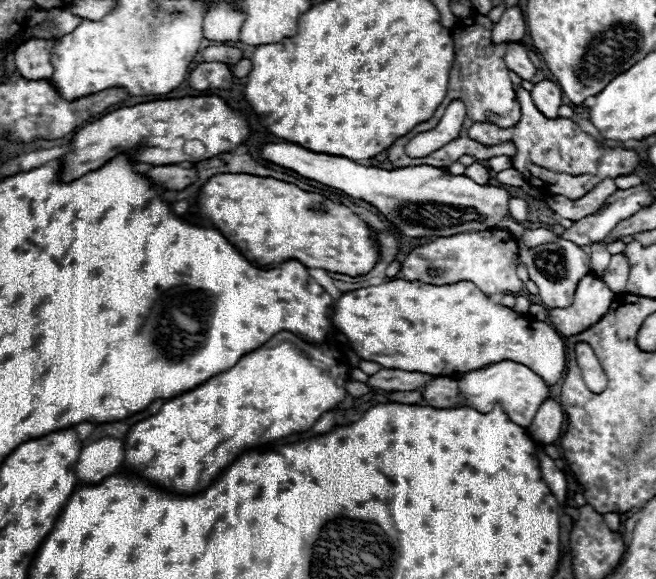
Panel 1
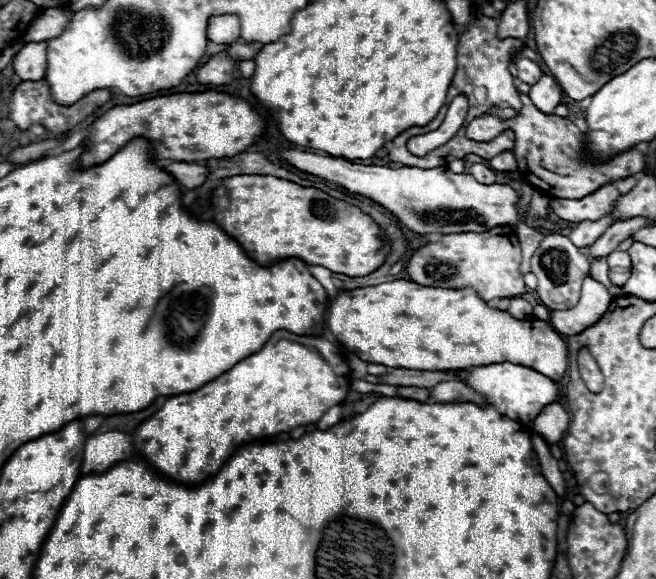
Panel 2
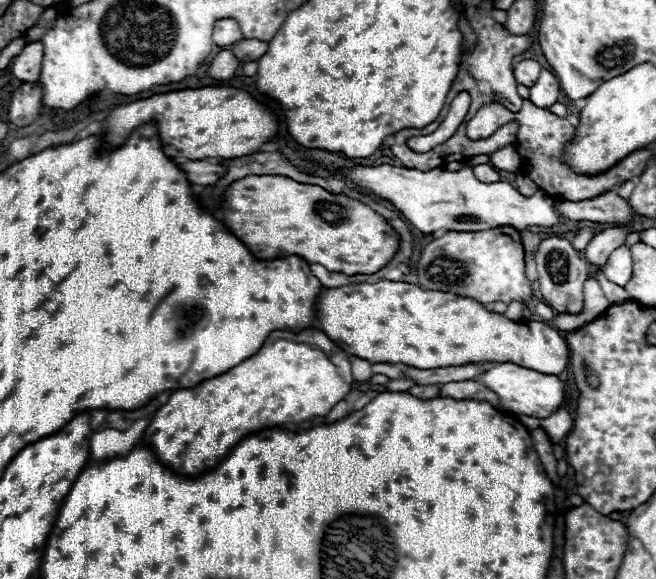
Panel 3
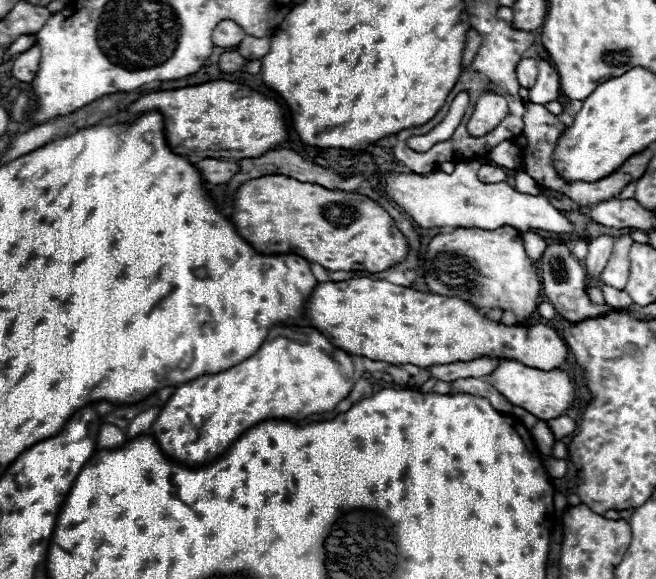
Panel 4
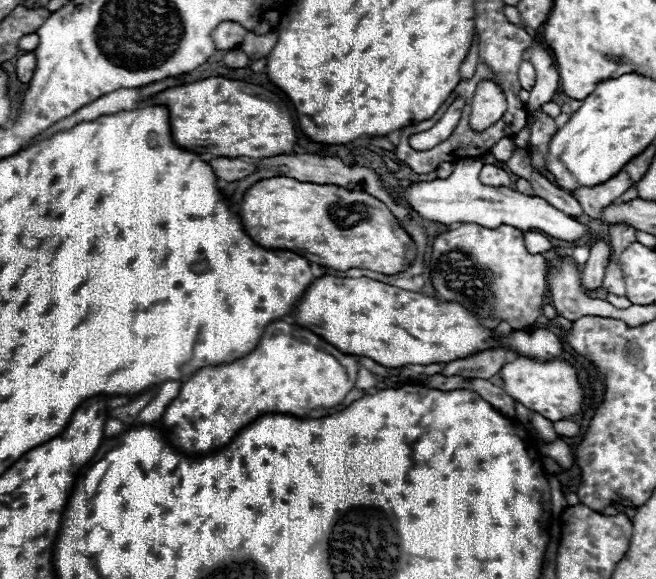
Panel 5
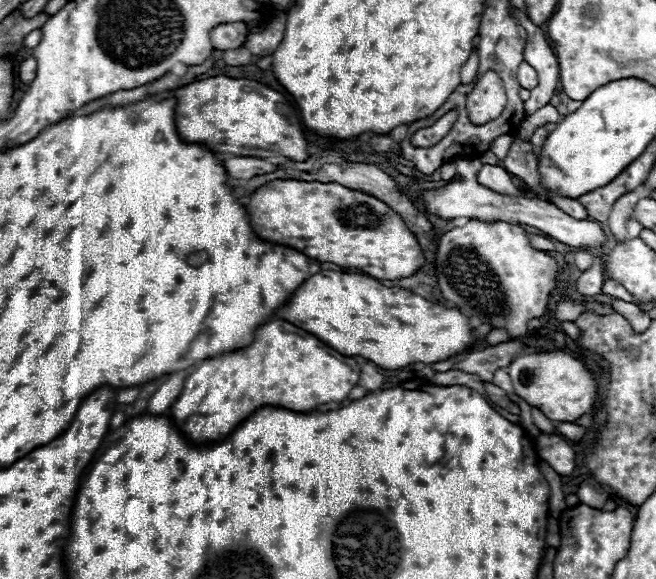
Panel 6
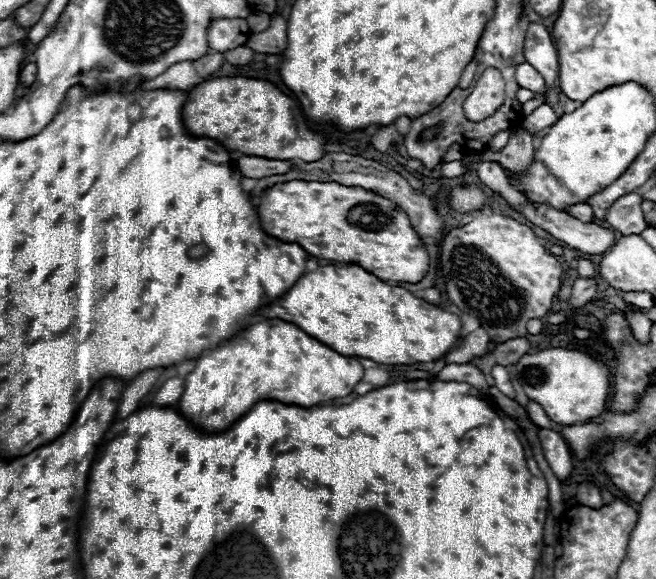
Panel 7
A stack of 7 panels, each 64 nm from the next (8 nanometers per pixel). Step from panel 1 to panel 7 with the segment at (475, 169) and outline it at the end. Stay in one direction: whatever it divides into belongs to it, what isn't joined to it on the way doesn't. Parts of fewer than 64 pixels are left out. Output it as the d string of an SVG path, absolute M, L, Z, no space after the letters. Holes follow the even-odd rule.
M480 162L476 166L476 172L478 172L480 182L484 186L488 186L490 190L498 192L508 204L516 206L516 204L526 202L526 196L520 190L516 190L516 186L510 184L510 180L506 176L506 170L498 162Z

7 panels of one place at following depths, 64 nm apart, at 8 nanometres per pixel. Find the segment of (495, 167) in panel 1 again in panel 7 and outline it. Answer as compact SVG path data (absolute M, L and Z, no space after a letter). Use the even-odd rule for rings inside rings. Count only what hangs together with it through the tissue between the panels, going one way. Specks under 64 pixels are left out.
M502 130L502 132L498 132L498 134L490 140L488 148L490 148L492 152L500 152L500 150L508 144L508 138L510 138L510 132L508 132L508 130Z

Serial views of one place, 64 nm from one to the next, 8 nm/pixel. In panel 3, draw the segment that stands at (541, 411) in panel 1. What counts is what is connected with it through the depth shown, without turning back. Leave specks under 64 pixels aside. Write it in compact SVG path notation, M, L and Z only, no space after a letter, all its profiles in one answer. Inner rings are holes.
M558 408L554 414L540 420L540 428L550 436L554 444L558 444L572 430L572 416L564 408Z

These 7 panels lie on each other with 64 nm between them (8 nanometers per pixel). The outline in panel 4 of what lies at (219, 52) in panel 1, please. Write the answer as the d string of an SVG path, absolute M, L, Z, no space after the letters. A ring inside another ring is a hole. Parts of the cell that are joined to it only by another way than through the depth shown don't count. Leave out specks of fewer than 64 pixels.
M246 36L238 46L236 46L236 52L246 58L248 62L250 60L260 60L262 56L266 56L270 50L270 38L254 38L254 36Z

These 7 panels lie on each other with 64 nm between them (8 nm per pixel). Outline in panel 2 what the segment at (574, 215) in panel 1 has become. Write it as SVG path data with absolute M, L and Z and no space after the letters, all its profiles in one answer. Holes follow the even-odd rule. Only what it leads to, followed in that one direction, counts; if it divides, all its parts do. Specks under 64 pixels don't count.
M604 184L602 188L598 188L596 192L592 192L590 196L584 196L580 200L552 198L550 200L550 208L562 220L570 220L570 222L598 220L600 216L604 216L606 212L612 210L618 194L620 192L614 188L614 184Z

